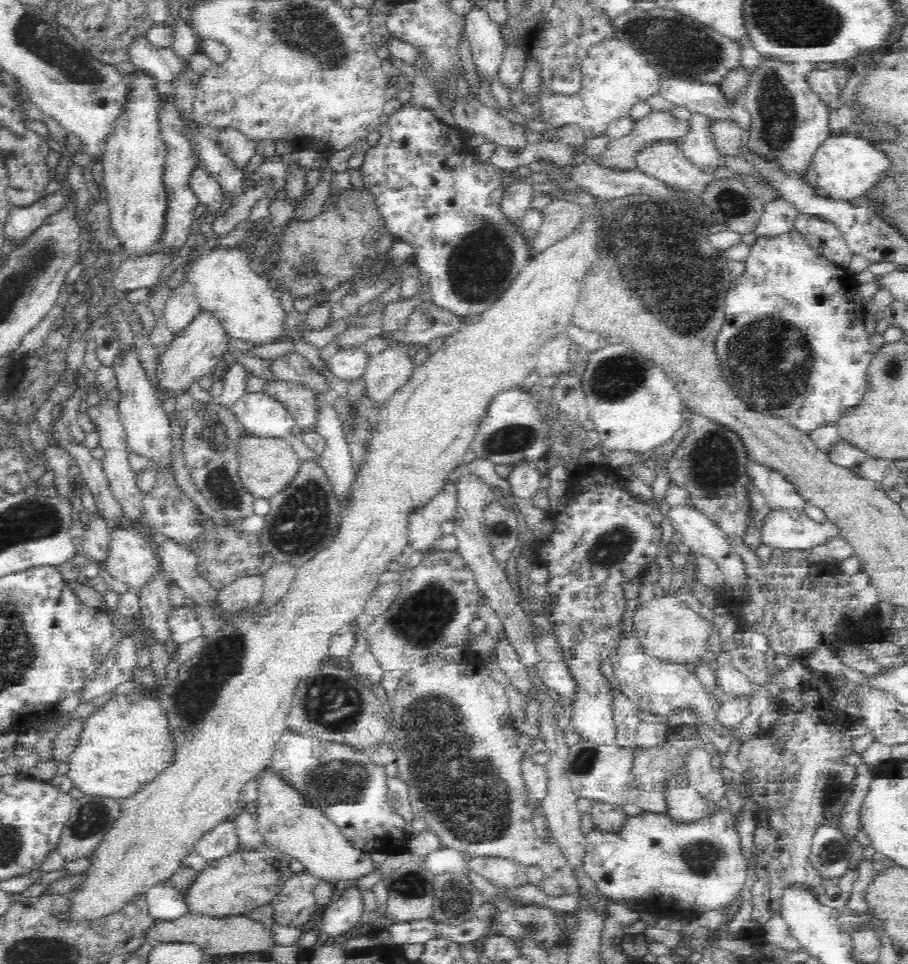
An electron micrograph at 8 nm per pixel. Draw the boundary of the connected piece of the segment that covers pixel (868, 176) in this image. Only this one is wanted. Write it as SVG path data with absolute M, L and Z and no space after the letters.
M832 133L811 156L810 166L818 175L818 187L823 188L829 199L853 203L891 174L892 162L876 146L862 138L866 136Z

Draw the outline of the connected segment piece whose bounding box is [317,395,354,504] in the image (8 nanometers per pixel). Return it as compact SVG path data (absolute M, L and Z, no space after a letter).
M321 395L318 396L319 400L323 402L323 410L321 411L321 422L318 425L317 432L322 434L327 441L326 449L320 456L321 465L328 475L330 483L332 483L332 490L336 491L338 500L342 504L341 496L349 487L354 472L354 464L338 417L334 415L332 406L320 399Z

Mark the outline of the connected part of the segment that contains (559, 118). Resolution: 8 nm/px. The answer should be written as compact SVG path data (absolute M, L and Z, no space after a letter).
M604 38L587 50L587 56L581 64L582 90L574 96L555 93L545 83L541 83L532 96L524 94L526 104L538 104L544 122L552 126L579 126L587 140L603 135L610 122L626 118L630 109L640 102L648 102L661 91L662 77L646 62L642 53L618 38Z

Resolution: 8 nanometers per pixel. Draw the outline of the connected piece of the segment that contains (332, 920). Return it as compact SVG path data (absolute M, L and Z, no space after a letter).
M348 888L336 902L327 904L320 918L304 926L303 931L324 934L330 938L344 936L345 932L361 920L363 907L358 888Z

